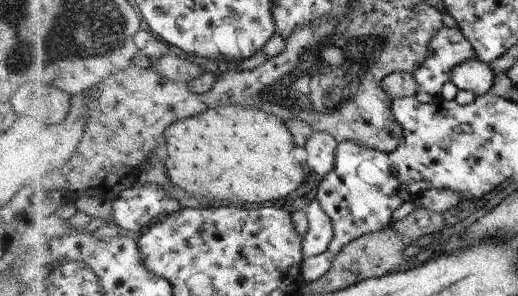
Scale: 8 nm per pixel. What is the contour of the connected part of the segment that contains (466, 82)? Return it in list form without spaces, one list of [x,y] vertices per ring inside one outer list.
[[[475,56],[454,67],[450,73],[450,81],[459,90],[471,91],[474,95],[481,96],[492,87],[494,73],[490,71],[488,62]]]

